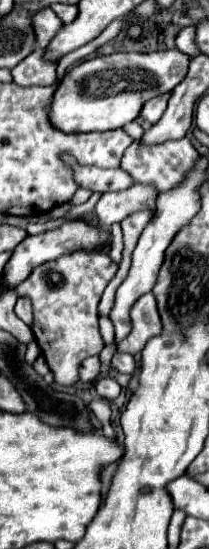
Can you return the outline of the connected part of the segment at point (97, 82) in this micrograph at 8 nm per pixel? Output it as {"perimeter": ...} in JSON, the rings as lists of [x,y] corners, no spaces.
{"perimeter":[[[178,49],[154,53],[114,53],[82,61],[66,73],[50,107],[54,127],[70,133],[110,131],[134,121],[144,103],[172,91],[188,73],[190,57]]]}

